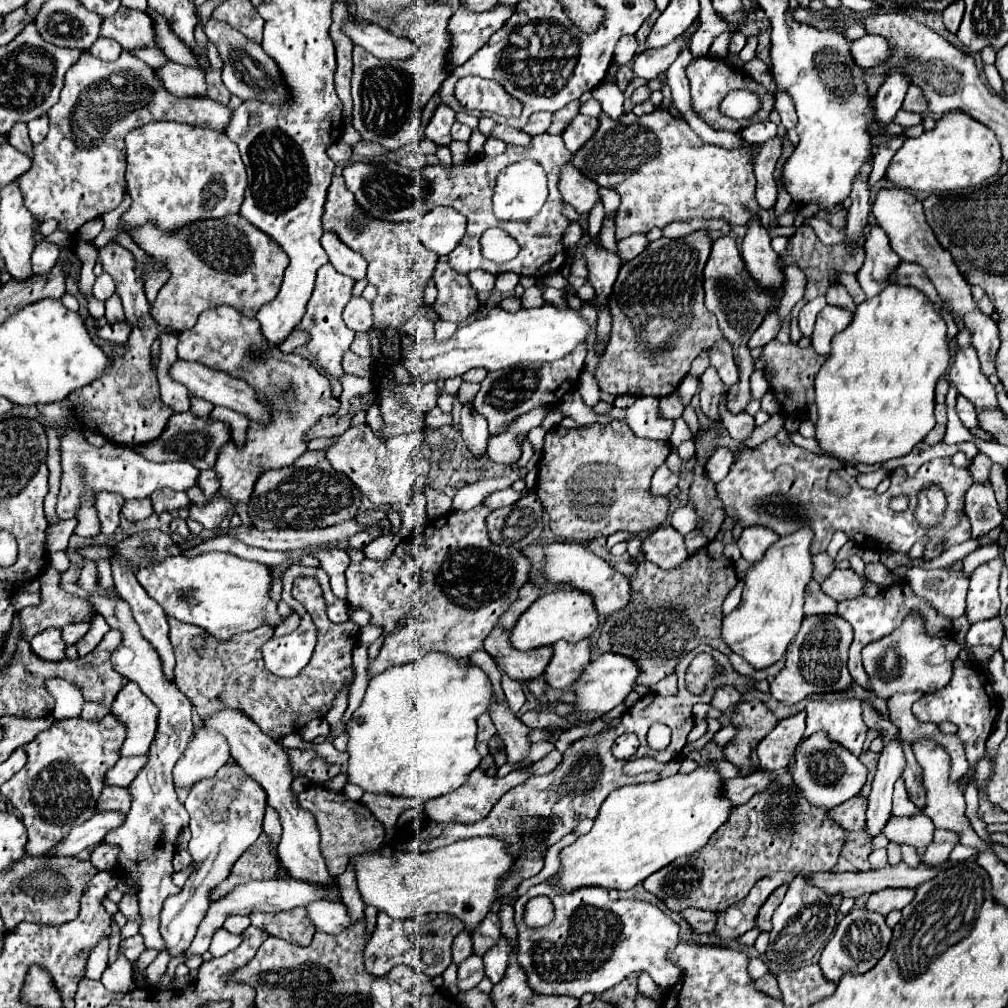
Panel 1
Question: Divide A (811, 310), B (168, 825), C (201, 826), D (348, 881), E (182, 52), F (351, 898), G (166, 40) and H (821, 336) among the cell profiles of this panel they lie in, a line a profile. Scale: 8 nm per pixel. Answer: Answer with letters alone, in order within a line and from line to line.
A
B
C
D F
E G
H

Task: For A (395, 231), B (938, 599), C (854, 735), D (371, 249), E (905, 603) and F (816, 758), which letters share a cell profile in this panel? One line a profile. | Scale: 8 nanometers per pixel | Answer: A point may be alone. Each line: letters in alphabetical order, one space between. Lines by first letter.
A D
B
C
E
F

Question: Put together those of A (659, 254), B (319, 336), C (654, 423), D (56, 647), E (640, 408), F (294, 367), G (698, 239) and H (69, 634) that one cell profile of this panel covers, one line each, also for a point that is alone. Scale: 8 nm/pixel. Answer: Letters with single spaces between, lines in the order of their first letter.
A G
B
C E
D
F
H

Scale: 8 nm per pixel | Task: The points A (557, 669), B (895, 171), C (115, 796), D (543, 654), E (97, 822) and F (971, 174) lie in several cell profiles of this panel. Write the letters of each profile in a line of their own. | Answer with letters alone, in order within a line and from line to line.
A
B F
C
D
E

